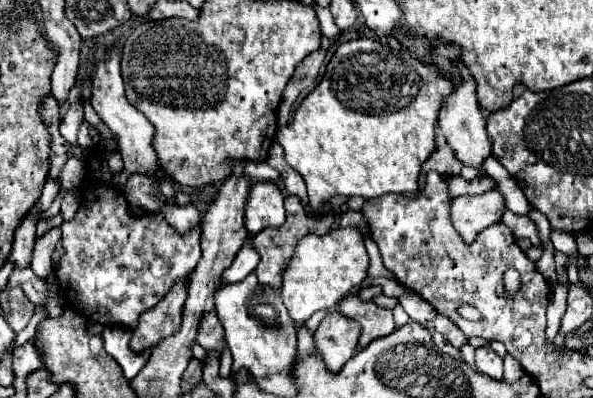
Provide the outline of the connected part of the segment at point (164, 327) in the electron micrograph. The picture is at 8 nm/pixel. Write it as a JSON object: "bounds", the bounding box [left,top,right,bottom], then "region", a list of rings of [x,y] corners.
{"bounds":[131,277,189,351],"region":[[[189,277],[177,279],[177,283],[169,289],[169,293],[149,311],[145,311],[139,319],[137,329],[131,337],[131,349],[143,351],[155,347],[161,339],[173,335],[181,325],[183,303],[189,291]]]}

